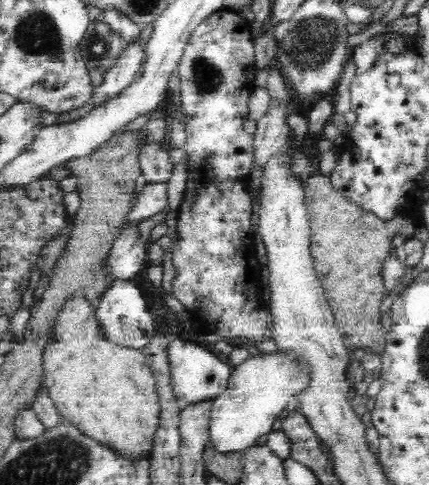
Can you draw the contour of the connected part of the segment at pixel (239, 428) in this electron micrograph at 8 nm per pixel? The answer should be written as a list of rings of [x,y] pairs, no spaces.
[[[279,351],[276,355],[260,355],[245,361],[240,367],[233,368],[228,389],[212,404],[209,414],[208,445],[218,454],[241,452],[251,447],[265,434],[269,434],[271,426],[280,414],[292,404],[292,395],[304,387],[305,375],[293,369],[292,362]]]

